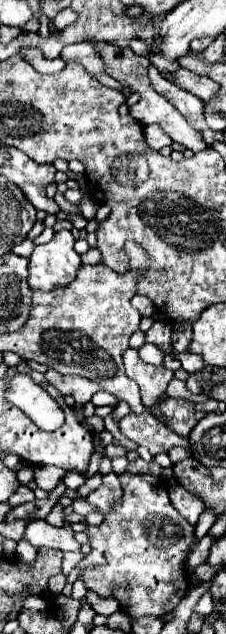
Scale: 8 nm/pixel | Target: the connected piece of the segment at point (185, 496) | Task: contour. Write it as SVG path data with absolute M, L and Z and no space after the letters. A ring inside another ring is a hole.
M173 481L173 483L169 485L169 497L171 497L173 507L175 507L191 525L197 525L197 519L199 519L201 511L205 509L205 501L203 501L199 495L195 495L195 493L187 491L185 487L181 487L177 481Z

